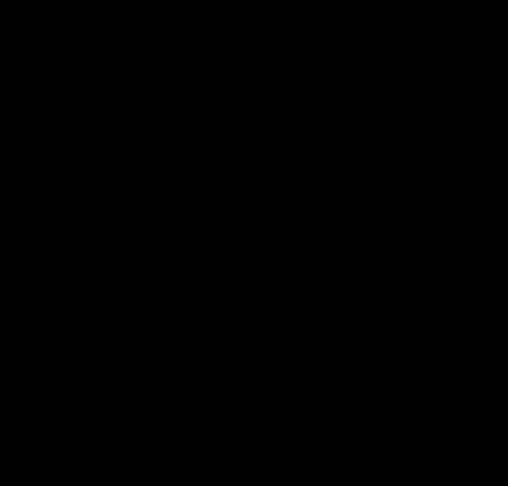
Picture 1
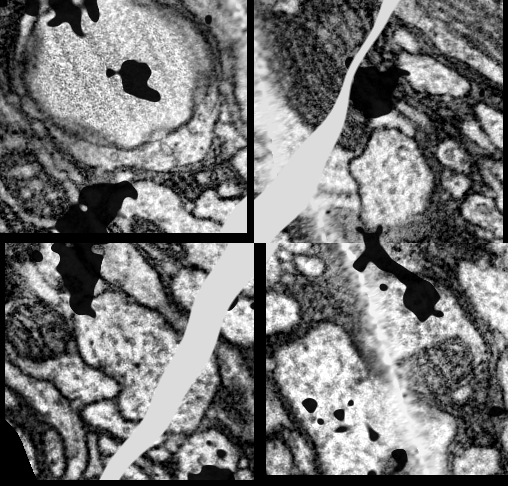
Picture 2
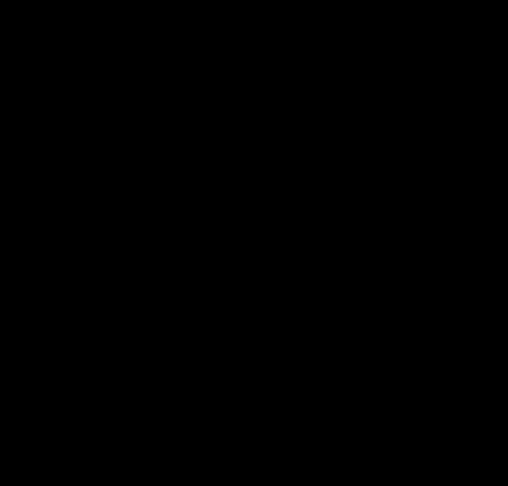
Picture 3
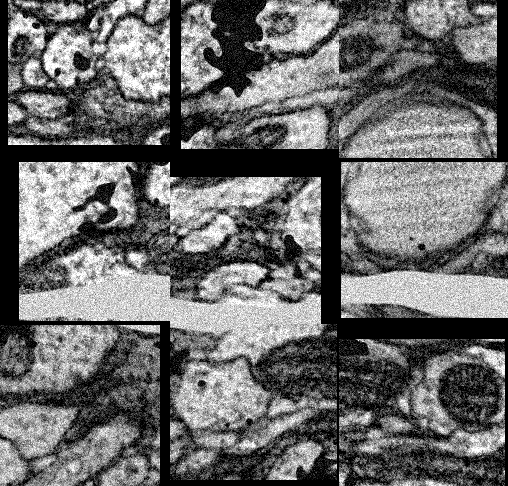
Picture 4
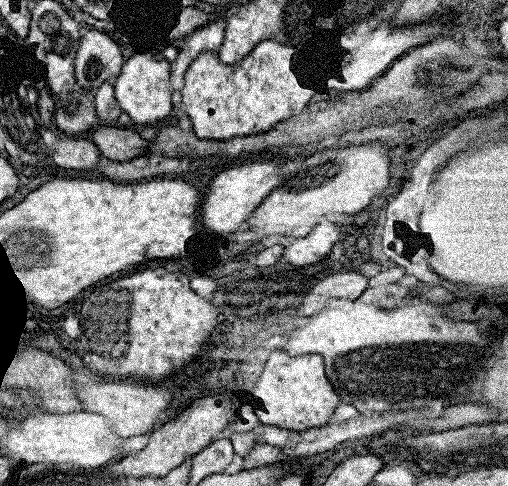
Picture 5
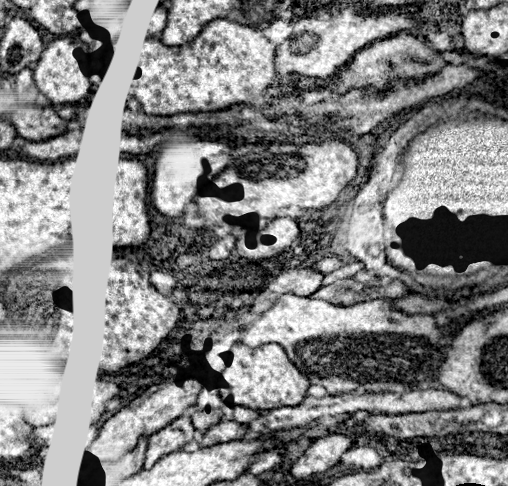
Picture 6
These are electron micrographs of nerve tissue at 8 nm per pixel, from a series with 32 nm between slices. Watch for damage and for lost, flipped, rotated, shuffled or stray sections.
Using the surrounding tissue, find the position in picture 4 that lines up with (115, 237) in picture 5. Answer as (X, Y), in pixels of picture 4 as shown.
(55, 206)

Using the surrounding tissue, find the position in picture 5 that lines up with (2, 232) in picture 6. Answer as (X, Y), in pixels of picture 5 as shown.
(83, 251)

